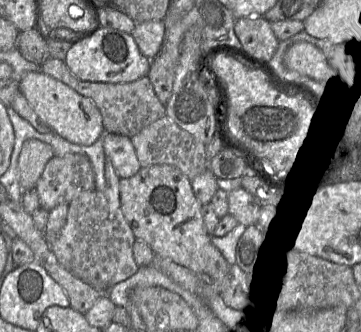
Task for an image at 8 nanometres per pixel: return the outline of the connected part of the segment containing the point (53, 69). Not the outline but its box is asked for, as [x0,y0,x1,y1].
[40,57,166,138]

